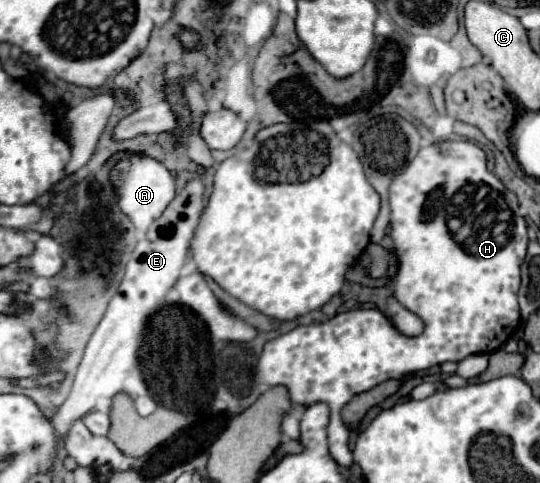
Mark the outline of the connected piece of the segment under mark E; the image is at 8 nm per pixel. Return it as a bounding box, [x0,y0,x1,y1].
[51,175,205,437]

